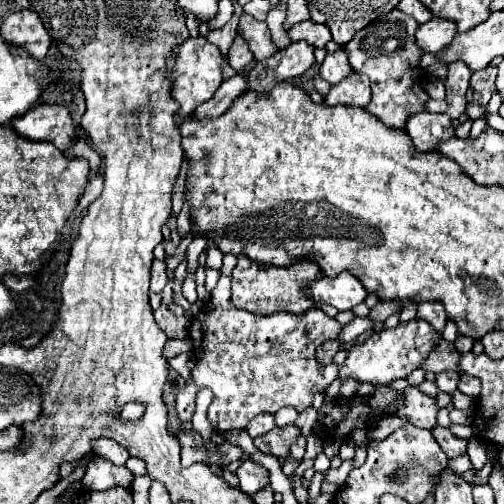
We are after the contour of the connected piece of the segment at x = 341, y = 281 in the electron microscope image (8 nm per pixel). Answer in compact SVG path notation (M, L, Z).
M342 271L336 277L322 277L308 285L308 293L316 303L334 305L338 311L348 311L366 299L366 289L354 275Z

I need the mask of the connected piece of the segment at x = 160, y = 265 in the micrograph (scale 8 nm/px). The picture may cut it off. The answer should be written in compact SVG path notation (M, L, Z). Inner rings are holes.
M154 259L152 263L152 283L150 283L150 291L160 293L164 289L164 285L168 283L168 275L166 275L166 263Z

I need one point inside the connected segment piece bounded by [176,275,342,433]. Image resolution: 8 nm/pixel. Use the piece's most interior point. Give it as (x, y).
(253, 364)

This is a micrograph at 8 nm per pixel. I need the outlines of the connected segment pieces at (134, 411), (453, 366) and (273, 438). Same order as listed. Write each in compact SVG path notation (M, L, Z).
M128 403L122 409L122 419L138 419L138 417L142 417L142 413L144 413L142 403Z
M440 341L434 351L430 353L430 357L426 359L426 363L422 365L422 369L426 371L434 371L434 373L442 373L442 371L458 371L458 359L460 359L460 351L456 351L454 343L450 341Z
M286 425L256 437L254 443L262 453L270 453L274 457L288 457L288 449L298 435L300 435L300 429L296 425Z

